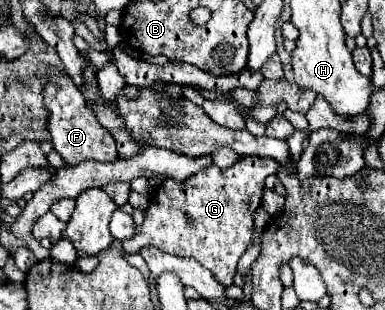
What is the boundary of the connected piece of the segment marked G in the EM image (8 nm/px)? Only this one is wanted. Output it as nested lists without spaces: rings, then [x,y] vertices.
[[[241,157],[241,161],[229,169],[213,165],[207,173],[195,173],[187,185],[163,181],[163,185],[151,191],[145,221],[135,225],[133,237],[123,239],[123,249],[127,253],[139,253],[143,247],[153,245],[173,255],[193,257],[209,269],[221,285],[233,285],[237,261],[253,245],[253,215],[261,205],[265,179],[273,175],[275,169],[279,169],[279,165],[271,159]]]

